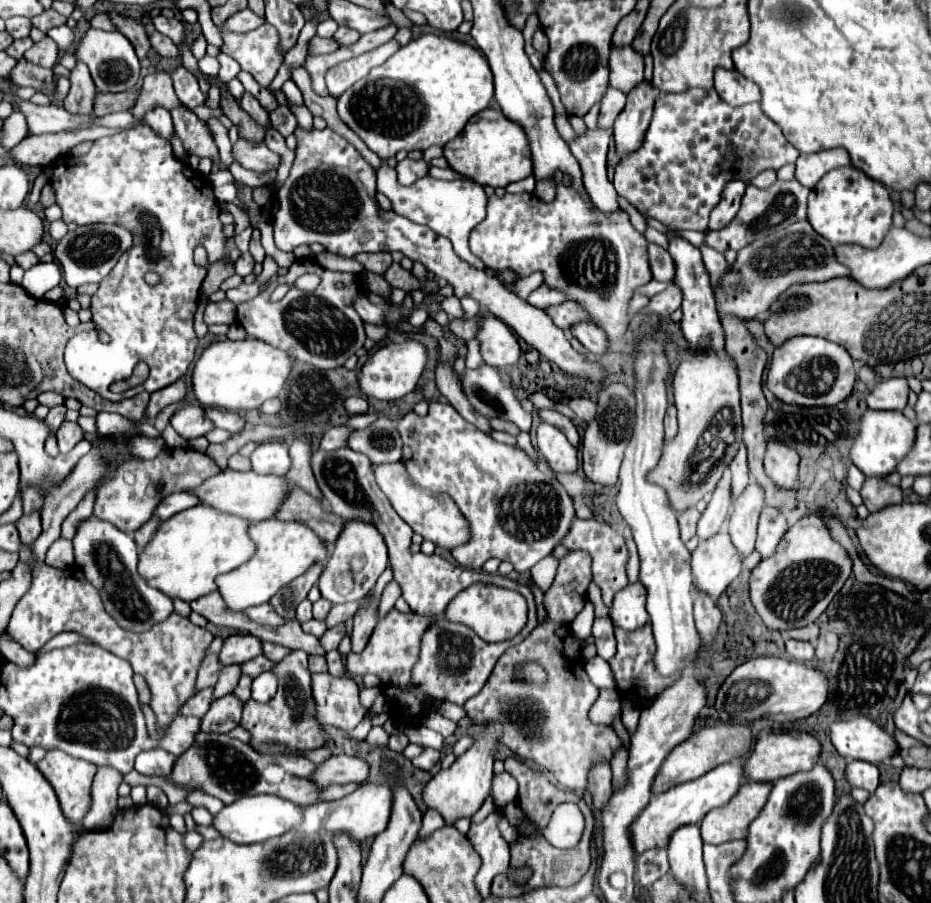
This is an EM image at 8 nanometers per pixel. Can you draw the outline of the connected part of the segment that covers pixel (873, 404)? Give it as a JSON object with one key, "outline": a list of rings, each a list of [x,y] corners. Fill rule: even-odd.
{"outline":[[[889,378],[879,382],[867,396],[871,410],[903,410],[909,398],[907,378]]]}

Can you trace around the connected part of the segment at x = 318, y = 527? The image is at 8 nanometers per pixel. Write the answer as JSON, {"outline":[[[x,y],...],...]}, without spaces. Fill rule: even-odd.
{"outline":[[[293,486],[289,490],[289,494],[285,496],[283,504],[279,506],[275,518],[301,522],[301,524],[313,528],[313,532],[317,532],[317,536],[321,536],[329,544],[329,550],[333,548],[333,544],[343,528],[341,516],[327,514],[317,500],[313,500],[307,492],[303,492],[297,486]]]}

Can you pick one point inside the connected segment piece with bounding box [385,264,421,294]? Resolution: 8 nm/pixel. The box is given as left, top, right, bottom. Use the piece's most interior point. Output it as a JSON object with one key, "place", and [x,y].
{"place":[398,278]}

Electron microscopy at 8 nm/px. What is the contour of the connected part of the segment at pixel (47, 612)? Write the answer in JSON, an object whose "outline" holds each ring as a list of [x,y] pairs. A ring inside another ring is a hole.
{"outline":[[[25,544],[19,546],[19,560],[31,562],[33,582],[29,590],[23,594],[23,598],[19,600],[19,604],[15,606],[11,622],[7,626],[7,634],[13,640],[17,640],[25,650],[35,652],[53,636],[61,632],[75,632],[95,642],[97,646],[113,652],[115,656],[127,660],[133,672],[141,674],[147,680],[151,688],[149,706],[155,712],[157,728],[163,730],[177,716],[181,704],[185,704],[191,696],[195,696],[197,670],[215,636],[207,628],[199,628],[191,624],[189,618],[183,618],[175,612],[165,622],[153,626],[149,632],[143,634],[125,632],[105,612],[101,604],[101,596],[97,596],[97,590],[85,580],[79,568],[67,568],[67,570],[51,568],[49,564],[35,560],[31,548]]]}

